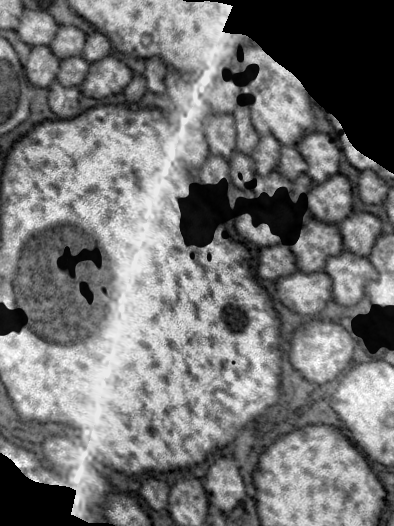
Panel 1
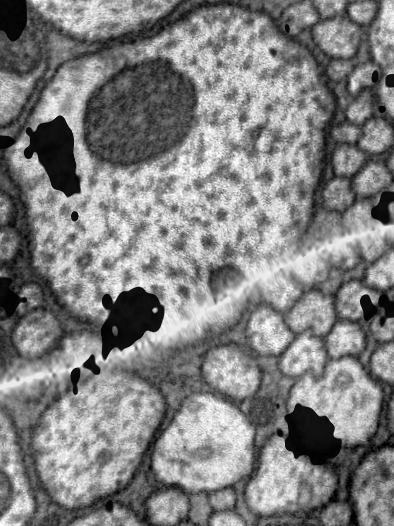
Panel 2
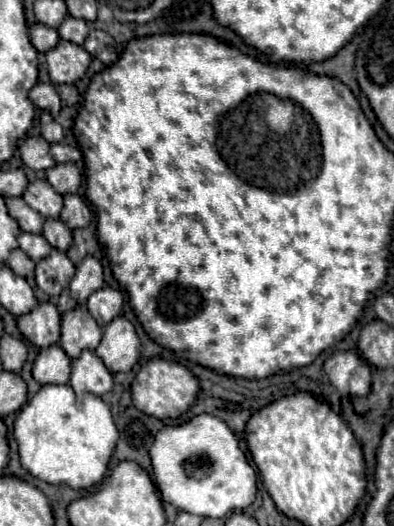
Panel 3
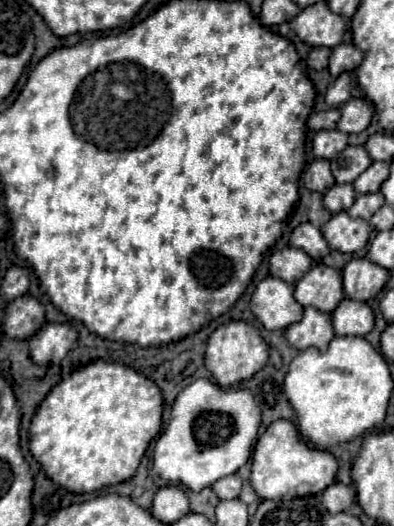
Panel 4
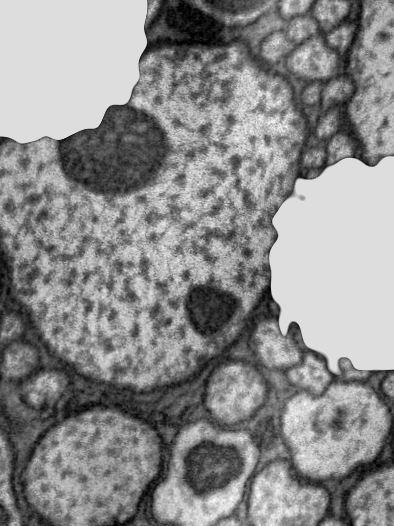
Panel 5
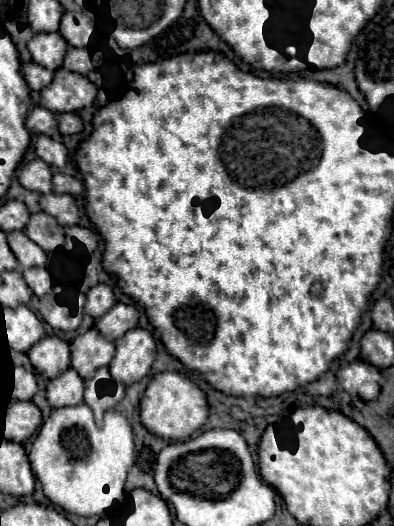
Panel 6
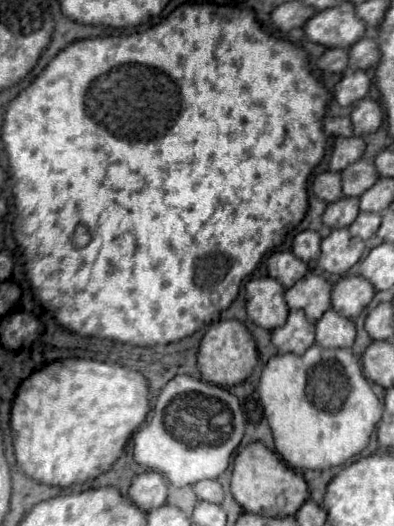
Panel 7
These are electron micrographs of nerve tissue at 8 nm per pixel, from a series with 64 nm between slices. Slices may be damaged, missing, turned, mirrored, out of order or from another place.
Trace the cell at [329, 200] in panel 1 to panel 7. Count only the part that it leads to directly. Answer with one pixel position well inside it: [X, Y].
[351, 295]

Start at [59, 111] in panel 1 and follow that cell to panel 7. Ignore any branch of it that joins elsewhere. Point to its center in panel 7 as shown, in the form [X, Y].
[289, 15]

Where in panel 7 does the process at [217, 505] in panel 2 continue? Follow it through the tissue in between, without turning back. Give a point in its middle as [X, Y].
[210, 491]

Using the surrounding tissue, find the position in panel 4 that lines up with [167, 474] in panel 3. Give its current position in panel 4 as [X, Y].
[244, 430]

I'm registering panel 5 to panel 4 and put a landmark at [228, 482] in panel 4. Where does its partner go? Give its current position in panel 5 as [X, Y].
[227, 519]

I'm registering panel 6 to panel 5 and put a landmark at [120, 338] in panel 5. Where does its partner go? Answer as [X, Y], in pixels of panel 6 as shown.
[285, 340]

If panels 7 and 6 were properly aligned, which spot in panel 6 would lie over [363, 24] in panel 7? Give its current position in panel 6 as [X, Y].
[44, 92]

